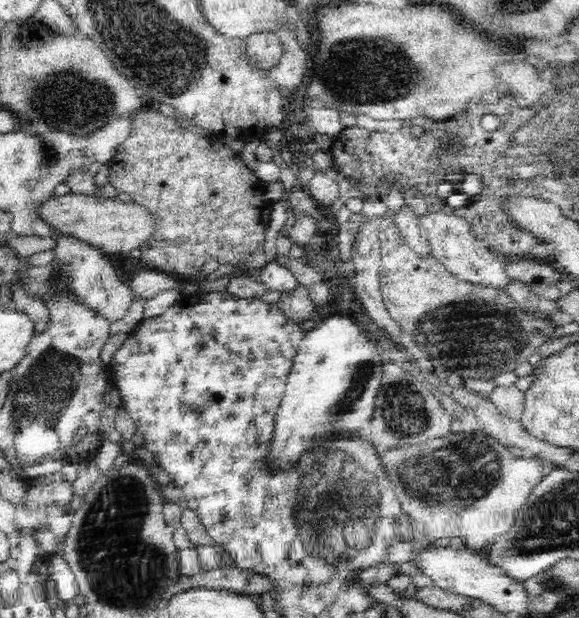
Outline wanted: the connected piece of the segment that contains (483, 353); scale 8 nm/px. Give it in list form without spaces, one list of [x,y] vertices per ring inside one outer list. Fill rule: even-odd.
[[[382,218],[380,222],[380,240],[382,302],[402,330],[410,332],[424,354],[430,356],[434,374],[448,378],[452,384],[466,386],[464,380],[468,378],[490,380],[496,374],[514,372],[514,368],[526,362],[558,328],[546,314],[528,312],[520,302],[514,302],[506,288],[458,280],[432,252],[426,256],[414,252],[402,238],[400,228],[388,218]],[[444,306],[460,306],[460,310]]]

